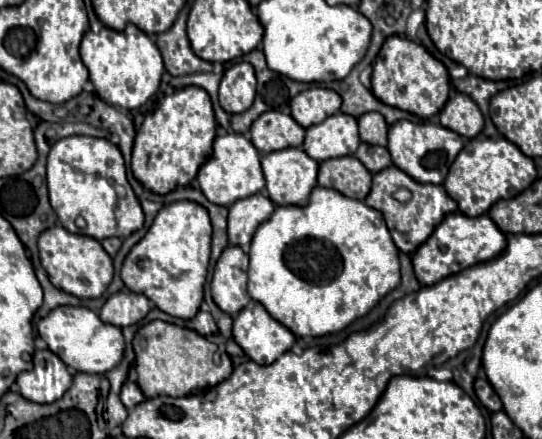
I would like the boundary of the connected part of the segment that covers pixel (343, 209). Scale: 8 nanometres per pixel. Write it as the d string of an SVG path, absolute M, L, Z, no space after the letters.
M315 186L311 200L307 206L299 208L299 206L277 206L275 212L271 214L271 218L267 222L263 222L259 226L259 230L255 232L253 240L251 240L251 248L249 248L249 296L263 304L263 308L277 320L281 322L285 328L289 328L295 336L327 336L327 334L337 334L341 330L345 330L351 322L355 322L357 318L363 318L365 314L371 312L371 308L391 290L395 290L395 286L399 286L401 282L401 274L399 274L399 250L391 240L391 234L383 222L383 216L375 210L369 208L365 202L355 200L355 198L347 198L343 194L339 194L337 190L331 188L323 188L323 186Z

